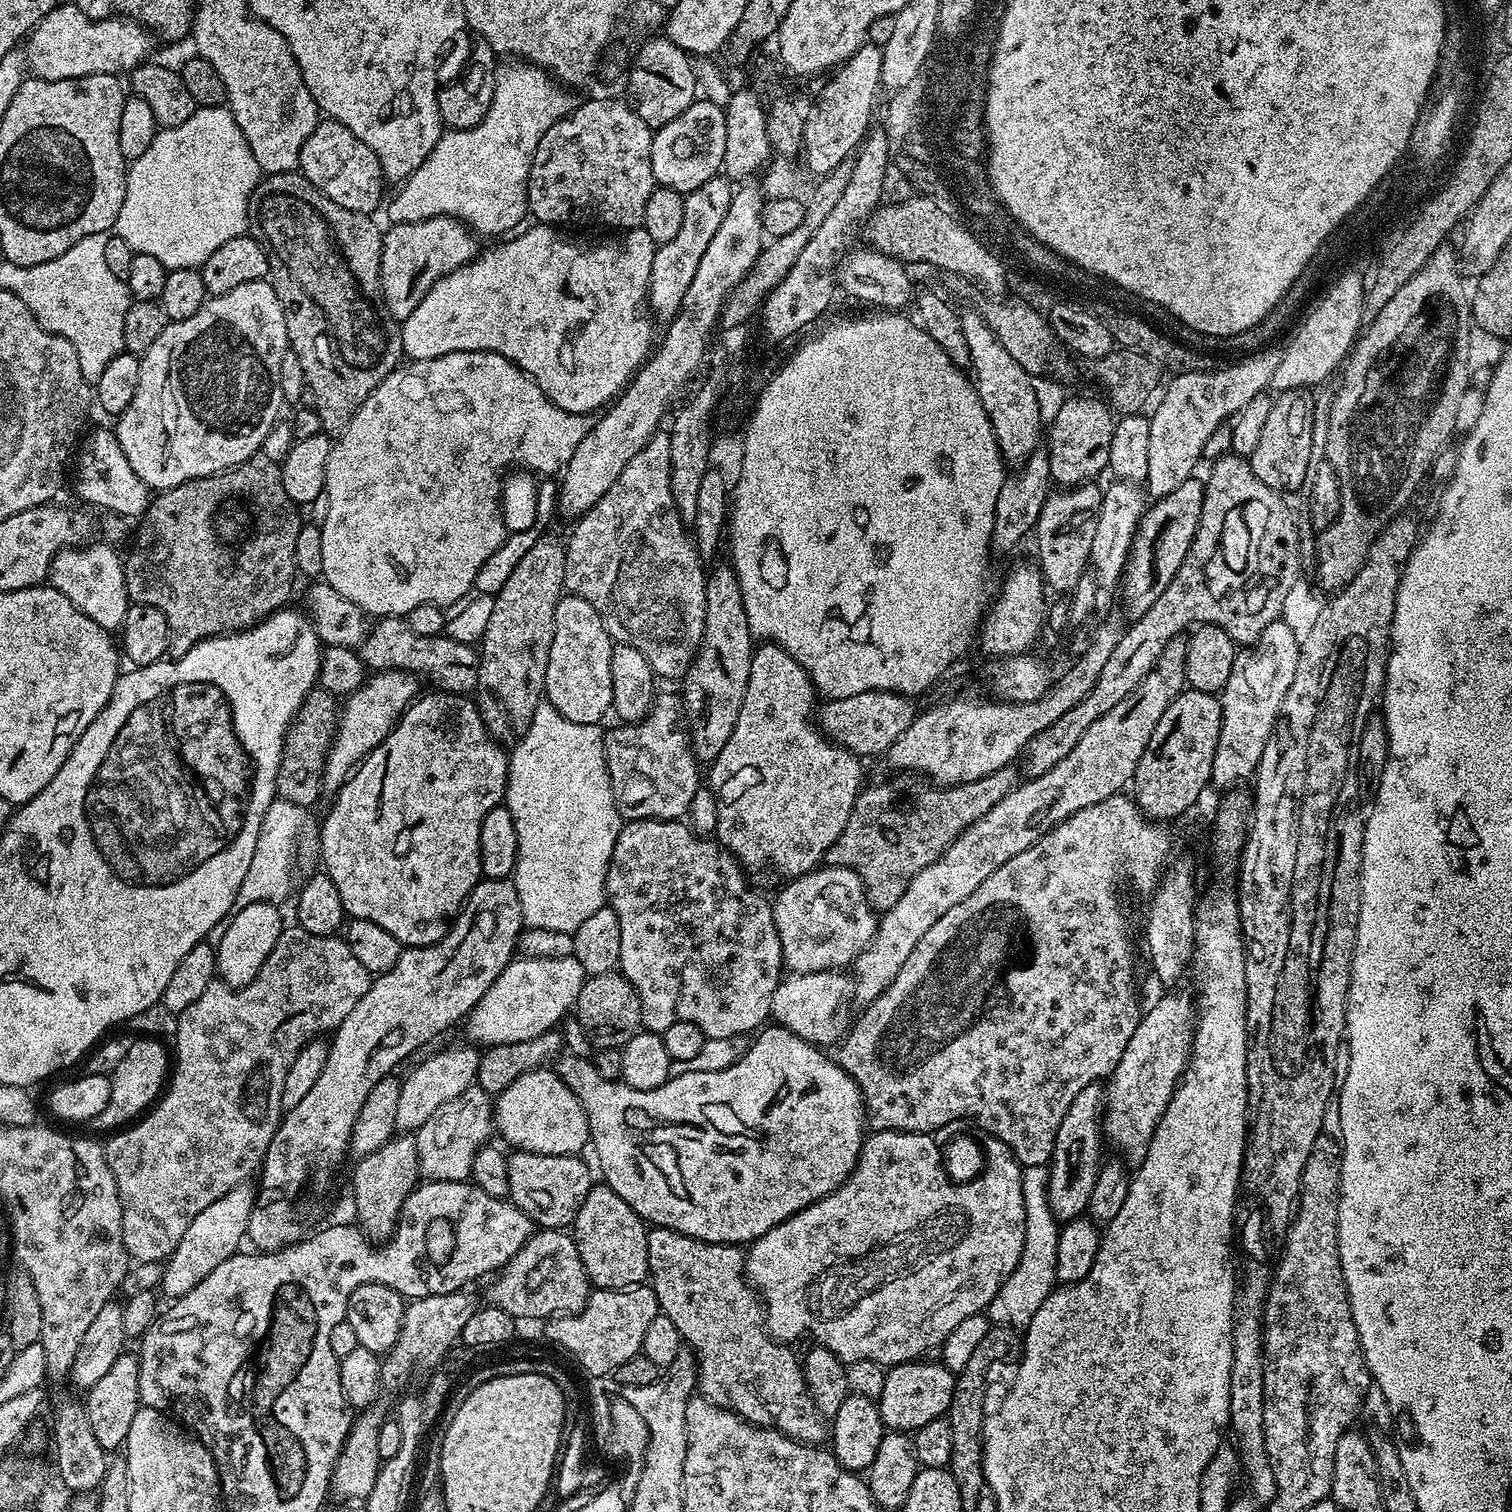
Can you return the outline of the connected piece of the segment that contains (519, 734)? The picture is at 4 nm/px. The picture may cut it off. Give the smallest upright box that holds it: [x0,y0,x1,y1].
[474,534,566,746]

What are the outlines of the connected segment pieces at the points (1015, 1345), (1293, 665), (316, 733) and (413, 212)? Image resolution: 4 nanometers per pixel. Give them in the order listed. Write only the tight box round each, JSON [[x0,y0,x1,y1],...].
[[946,1327,1022,1510],[1212,622,1300,788],[276,687,341,809],[387,64,578,238]]

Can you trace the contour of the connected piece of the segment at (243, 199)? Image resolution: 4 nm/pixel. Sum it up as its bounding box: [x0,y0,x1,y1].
[114,107,262,270]

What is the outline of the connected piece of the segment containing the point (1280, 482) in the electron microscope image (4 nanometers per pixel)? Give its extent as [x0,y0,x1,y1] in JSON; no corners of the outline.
[1250,388,1318,493]

